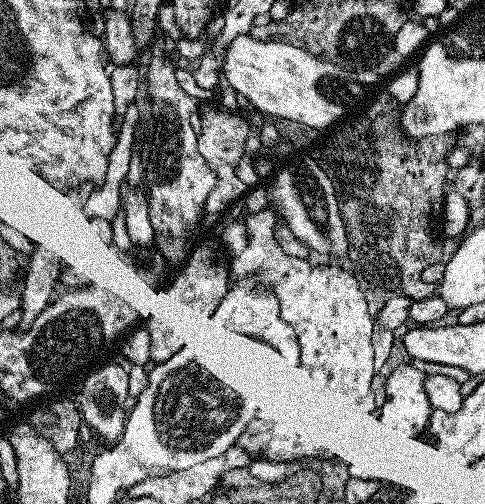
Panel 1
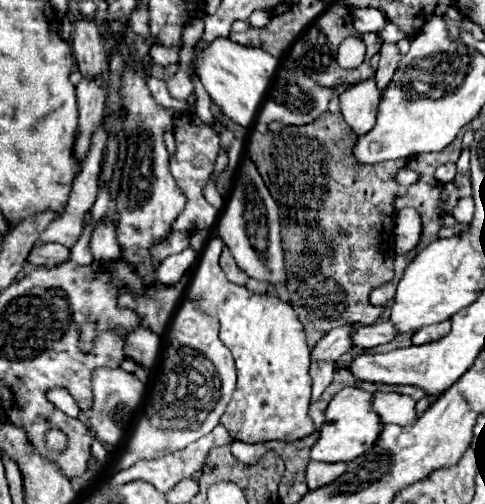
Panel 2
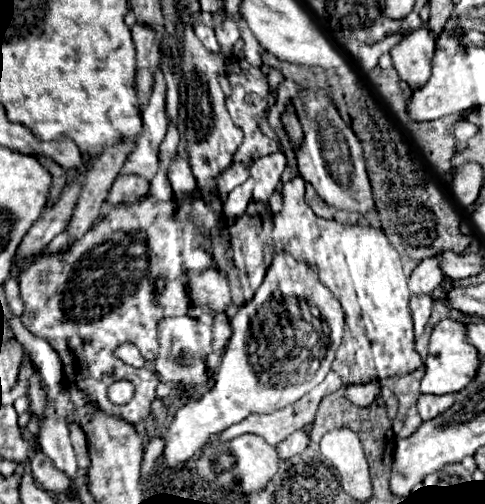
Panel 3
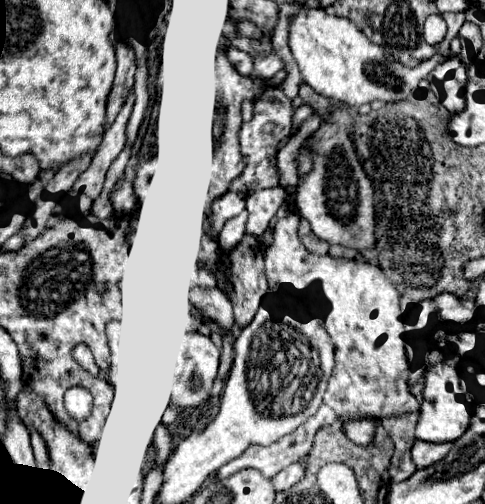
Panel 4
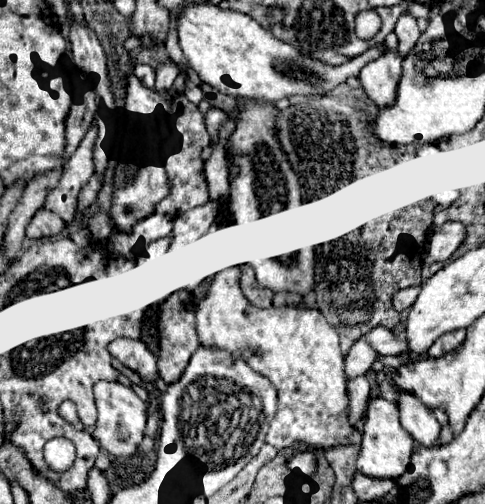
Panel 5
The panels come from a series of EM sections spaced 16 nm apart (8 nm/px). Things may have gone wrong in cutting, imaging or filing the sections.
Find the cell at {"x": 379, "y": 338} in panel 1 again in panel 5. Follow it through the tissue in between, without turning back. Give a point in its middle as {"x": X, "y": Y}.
{"x": 358, "y": 391}

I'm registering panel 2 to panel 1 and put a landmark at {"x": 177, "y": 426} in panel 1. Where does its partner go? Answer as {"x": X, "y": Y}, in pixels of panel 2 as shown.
{"x": 170, "y": 407}

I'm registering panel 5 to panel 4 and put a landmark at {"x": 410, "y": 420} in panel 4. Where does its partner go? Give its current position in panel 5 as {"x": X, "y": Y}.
{"x": 352, "y": 453}

